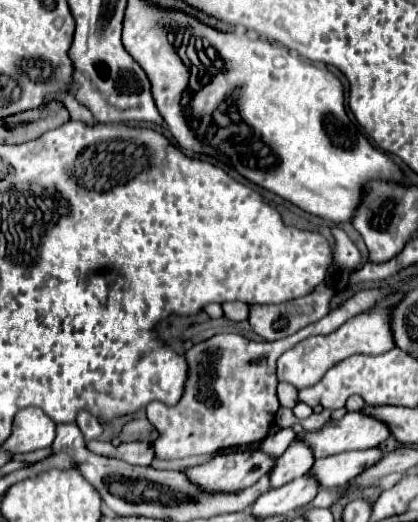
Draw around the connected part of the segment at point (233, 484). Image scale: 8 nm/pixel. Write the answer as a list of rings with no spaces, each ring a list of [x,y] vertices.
[[[247,450],[247,452],[231,452],[231,454],[223,454],[223,456],[215,456],[211,462],[201,464],[201,466],[189,466],[185,468],[185,476],[191,484],[195,484],[201,492],[209,492],[209,494],[235,494],[241,492],[245,488],[249,488],[251,484],[255,484],[265,472],[269,472],[273,466],[271,458],[261,452],[261,450]]]

